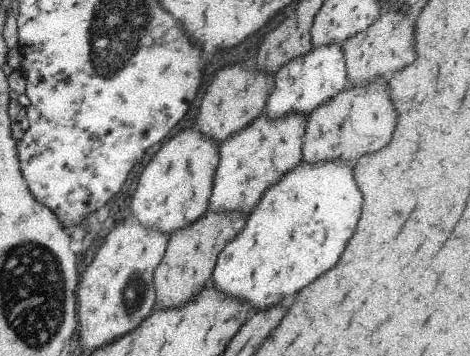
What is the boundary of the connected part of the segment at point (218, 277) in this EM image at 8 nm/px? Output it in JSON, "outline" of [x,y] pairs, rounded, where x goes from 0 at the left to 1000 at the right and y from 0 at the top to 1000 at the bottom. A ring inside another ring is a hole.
{"outline":[[[721,447],[679,458],[636,452],[636,463],[555,542],[551,570],[523,607],[517,643],[462,713],[445,798],[479,834],[513,840],[534,857],[536,876],[572,868],[602,834],[628,829],[640,806],[687,772],[721,733],[721,716],[755,643],[764,587],[768,548],[760,542],[747,480]]]}

